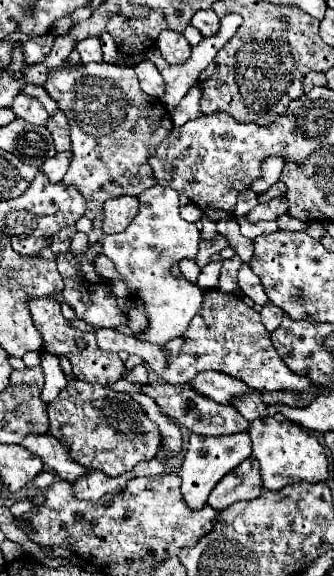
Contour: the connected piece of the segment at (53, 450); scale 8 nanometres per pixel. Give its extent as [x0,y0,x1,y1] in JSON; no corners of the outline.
[20,434,86,482]

